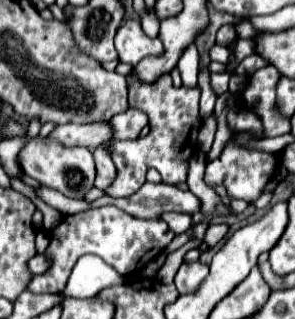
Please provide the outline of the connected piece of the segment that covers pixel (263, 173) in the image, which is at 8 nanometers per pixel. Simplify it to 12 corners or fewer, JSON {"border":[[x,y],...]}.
{"border":[[229,139],[203,181],[253,203],[277,167],[277,153]]}

